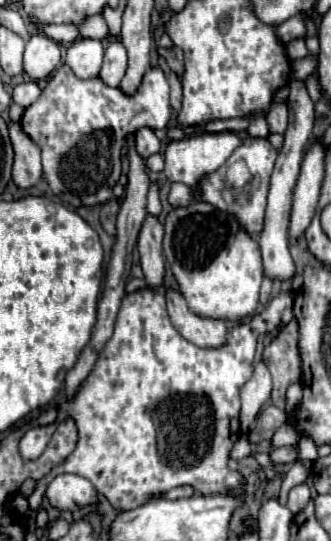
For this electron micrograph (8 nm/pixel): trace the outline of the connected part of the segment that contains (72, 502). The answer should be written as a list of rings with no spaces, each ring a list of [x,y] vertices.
[[[62,474],[54,478],[46,490],[46,496],[54,508],[68,512],[76,512],[98,502],[98,492],[94,484],[76,474]]]

